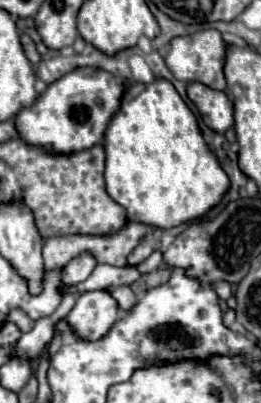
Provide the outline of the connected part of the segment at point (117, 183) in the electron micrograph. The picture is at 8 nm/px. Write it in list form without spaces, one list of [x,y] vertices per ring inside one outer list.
[[[154,80],[150,84],[126,82],[124,96],[118,110],[104,132],[104,152],[106,170],[104,180],[108,194],[114,202],[126,208],[130,222],[144,222],[154,228],[172,228],[186,220],[206,214],[212,206],[220,202],[230,182],[216,156],[206,146],[194,112],[180,98],[176,88],[168,80]]]

